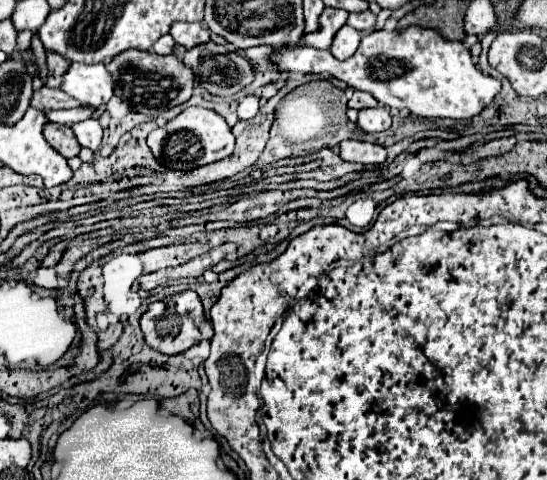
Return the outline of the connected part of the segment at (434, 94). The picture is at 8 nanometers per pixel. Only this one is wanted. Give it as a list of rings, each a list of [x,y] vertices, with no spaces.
[[[426,27],[370,31],[362,37],[356,53],[346,61],[338,61],[330,51],[314,47],[282,47],[272,61],[288,73],[332,75],[354,89],[372,93],[386,107],[408,109],[416,117],[470,119],[500,91],[500,81],[486,77],[474,65],[462,41],[446,41],[438,29]]]

